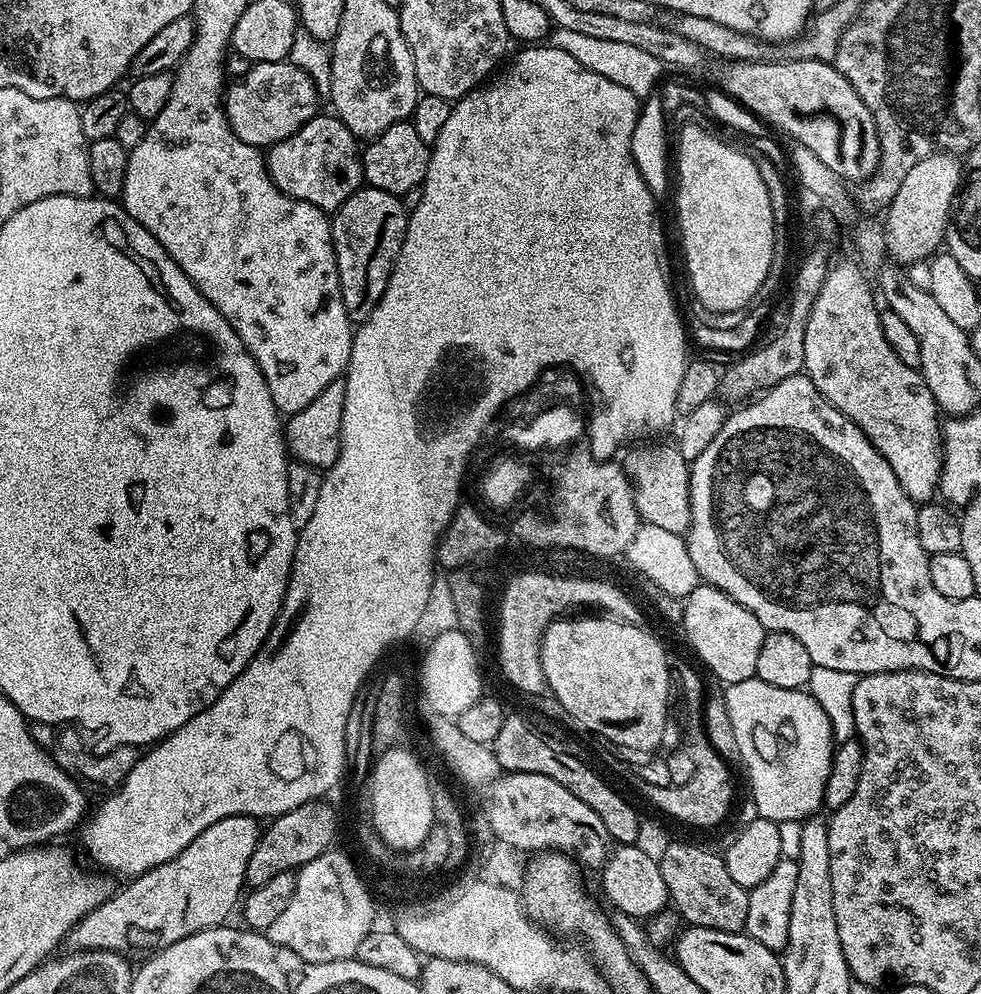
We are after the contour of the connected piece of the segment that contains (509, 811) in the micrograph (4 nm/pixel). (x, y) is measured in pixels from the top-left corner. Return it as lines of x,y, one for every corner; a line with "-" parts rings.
504,772
492,781
487,792
488,805
482,808
482,813
503,847
516,847
521,854
555,850
571,856
585,869
599,870
608,861
610,837
606,826
602,826
602,818
582,798
574,798
566,786
554,782
554,778
546,778
546,774

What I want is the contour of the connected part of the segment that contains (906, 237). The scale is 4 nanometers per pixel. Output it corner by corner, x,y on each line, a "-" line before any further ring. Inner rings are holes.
936,152
932,156
922,158
918,166
910,166
910,174
902,178
902,186
898,186
898,194
894,194
892,203
887,205
888,220
883,221
884,237
888,240
886,249
887,255
891,257
897,265
907,266
918,262
927,261
928,255
936,247
943,245
948,231
948,216
952,212
952,202
956,199
962,183
962,164
955,155
950,152

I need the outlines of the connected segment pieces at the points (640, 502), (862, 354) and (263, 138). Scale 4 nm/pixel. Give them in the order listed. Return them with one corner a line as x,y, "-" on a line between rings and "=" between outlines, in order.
650,444
630,451
621,461
633,486
635,506
643,523
683,535
689,526
689,461
682,458
677,445
=
844,260
841,264
833,263
829,267
826,282
822,282
822,290
818,290
818,298
806,322
804,372
841,414
853,420
868,435
868,440
882,454
882,458
890,462
894,478
898,478
902,490
906,490
909,498
917,502
928,502
937,495
944,461
942,420
939,420
942,413
936,407
934,394
930,394
930,386
926,386
919,371
906,366
906,362
902,362
902,358
890,350
890,342
886,342
886,334
882,334
881,309
876,308
877,297
873,285
870,280
868,285
863,272
865,269
857,264
=
279,60
253,64
242,80
235,81
227,89
222,107
234,134
238,134
242,142
264,150
306,126
306,122
318,115
316,107
320,103
322,97
310,77
298,66

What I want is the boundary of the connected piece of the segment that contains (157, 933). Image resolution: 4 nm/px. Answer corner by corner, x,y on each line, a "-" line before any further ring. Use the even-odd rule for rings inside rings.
231,816
230,818
222,818
218,822
214,822
214,826
206,826
206,830
202,830
202,834
198,834
198,838
194,838
194,842
190,842
190,846
186,846
186,850
182,850
182,854
178,854
174,858
170,858
170,862
162,862
162,866
146,870
140,876
131,877
127,881
125,888
117,887
109,896
106,902
102,902
94,910
90,910
90,914
86,914
86,918
82,918
68,932
66,944
69,949
85,952
86,950
110,950
111,952
119,952
121,954
131,953
131,948
137,948
143,954
151,954
160,951
161,948
170,946
174,942
182,942
182,938
190,938
190,934
198,934
202,930
210,930
211,928
219,928
225,923
224,920
232,911
237,911
238,905
242,900
242,893
245,891
244,875
246,874
246,866
250,866
250,854
254,854
254,846
258,846
260,841
260,833
262,831
257,817
255,816

